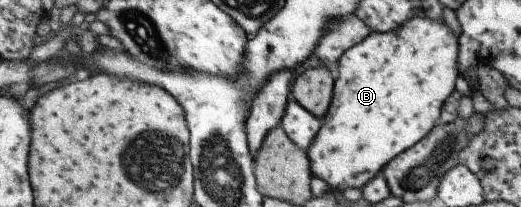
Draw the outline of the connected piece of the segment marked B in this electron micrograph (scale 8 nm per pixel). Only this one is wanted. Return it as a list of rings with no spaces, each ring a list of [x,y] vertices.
[[[413,16],[413,18],[417,18],[417,20],[409,22],[409,26],[405,26],[405,30],[393,30],[393,32],[385,32],[385,34],[373,32],[365,42],[361,42],[361,46],[355,46],[353,50],[349,50],[349,54],[345,54],[345,58],[342,57],[341,62],[339,62],[341,70],[336,72],[336,80],[337,78],[339,80],[337,80],[337,94],[334,94],[332,102],[331,108],[333,110],[329,110],[329,114],[323,119],[320,134],[317,134],[316,141],[313,142],[313,146],[307,151],[312,163],[312,176],[323,178],[335,190],[344,191],[346,188],[362,190],[367,182],[371,182],[373,178],[382,174],[385,166],[393,158],[396,158],[400,153],[404,153],[406,149],[413,146],[415,142],[420,141],[421,138],[425,137],[425,134],[429,133],[429,130],[434,128],[435,120],[441,114],[441,106],[443,106],[445,98],[453,92],[453,80],[455,80],[455,76],[459,75],[459,66],[457,66],[459,44],[457,37],[455,37],[454,32],[444,22],[435,22],[435,20],[421,18],[421,16]]]

